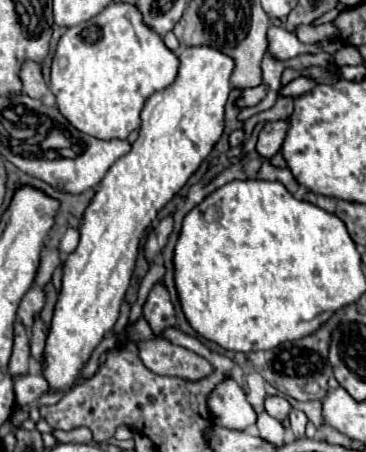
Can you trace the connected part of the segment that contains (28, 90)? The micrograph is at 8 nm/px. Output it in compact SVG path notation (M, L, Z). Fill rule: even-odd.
M26 62L26 64L22 66L20 78L22 78L22 82L24 82L24 94L28 94L30 98L40 100L44 106L56 106L56 98L54 98L54 94L50 92L50 88L46 86L38 64Z

